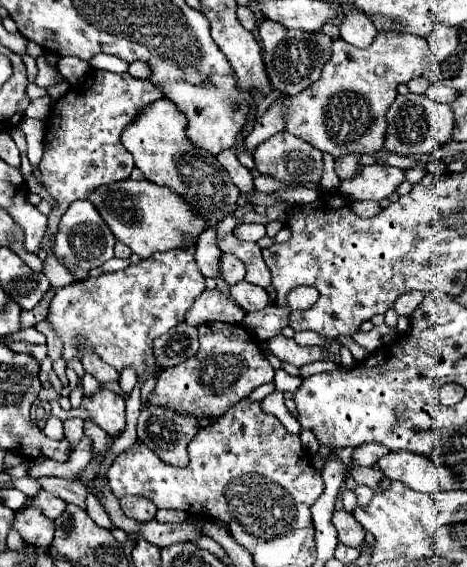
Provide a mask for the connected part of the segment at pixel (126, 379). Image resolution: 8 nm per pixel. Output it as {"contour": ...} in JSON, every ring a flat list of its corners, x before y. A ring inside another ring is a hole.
{"contour":[[128,367,128,369,124,369,122,375,120,375,120,387,122,387,124,393,130,393,134,385,136,385,136,371,134,371,132,367]]}

